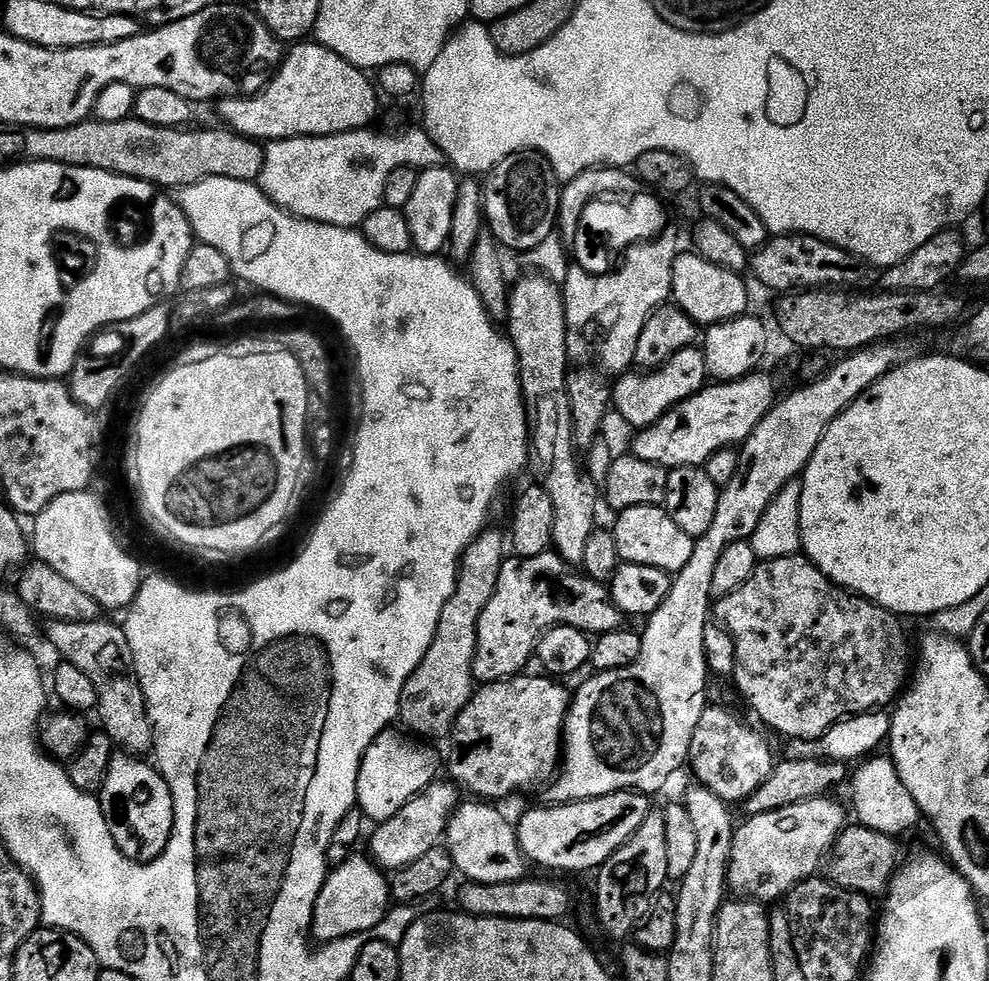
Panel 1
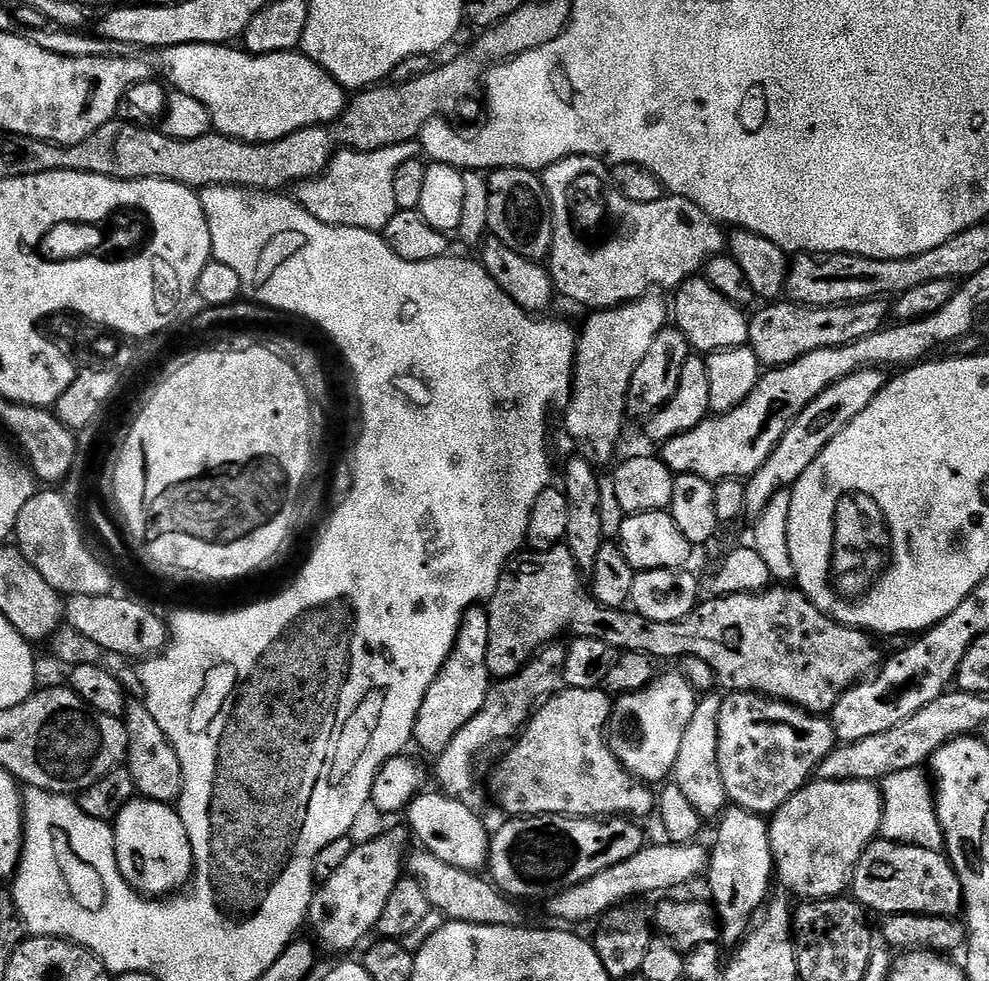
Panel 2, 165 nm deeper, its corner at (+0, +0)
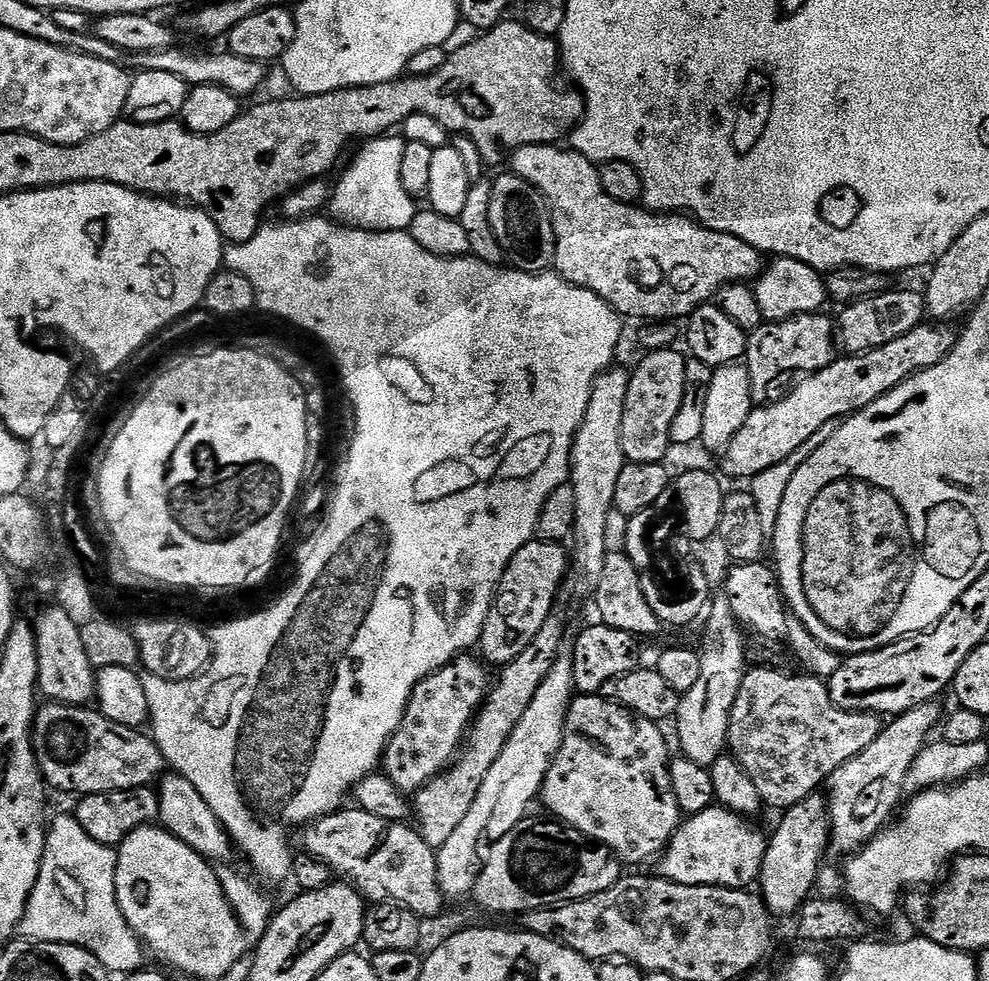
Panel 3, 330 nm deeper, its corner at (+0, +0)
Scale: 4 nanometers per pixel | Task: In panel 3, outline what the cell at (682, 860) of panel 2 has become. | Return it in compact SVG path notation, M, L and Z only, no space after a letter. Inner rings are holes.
M719 806L707 808L702 814L689 816L681 823L672 837L664 860L665 881L689 890L716 890L712 888L748 888L757 883L762 870L764 855L768 849L768 841L756 828L748 828L740 821L739 815Z

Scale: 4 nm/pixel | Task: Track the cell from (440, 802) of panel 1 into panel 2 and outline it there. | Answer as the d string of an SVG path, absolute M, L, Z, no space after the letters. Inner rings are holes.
M401 826L365 844L357 843L350 858L346 858L346 862L342 862L342 866L313 891L306 920L310 928L312 924L315 943L323 951L325 948L328 952L348 952L351 948L359 949L369 939L368 931L371 933L375 929L378 918L382 918L382 910L386 910L390 894L394 894L394 886L402 878L402 867L410 852L408 840L409 829Z

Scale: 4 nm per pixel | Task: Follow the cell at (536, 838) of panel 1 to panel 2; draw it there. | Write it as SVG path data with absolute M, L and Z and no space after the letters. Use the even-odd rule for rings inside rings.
M521 816L508 818L500 829L495 829L488 849L487 871L492 872L490 880L505 896L517 901L540 900L557 896L570 886L578 886L626 858L634 858L638 850L646 847L644 832L632 818L585 818L583 816Z

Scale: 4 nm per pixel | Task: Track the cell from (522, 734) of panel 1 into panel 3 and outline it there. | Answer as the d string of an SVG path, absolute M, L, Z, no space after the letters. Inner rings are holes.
M584 694L573 703L568 709L566 721L566 731L564 733L564 744L560 748L560 755L553 760L550 770L544 779L544 785L540 787L539 799L544 800L544 804L561 820L564 824L569 824L576 832L581 832L585 836L585 841L607 850L621 865L644 864L647 860L652 860L656 855L659 857L672 843L672 837L682 823L682 813L680 807L676 805L676 799L672 794L672 783L670 782L670 755L668 756L668 744L664 741L664 736L659 732L657 725L652 722L637 723L635 719L625 709L617 706L611 699L603 700L605 697L600 694Z

